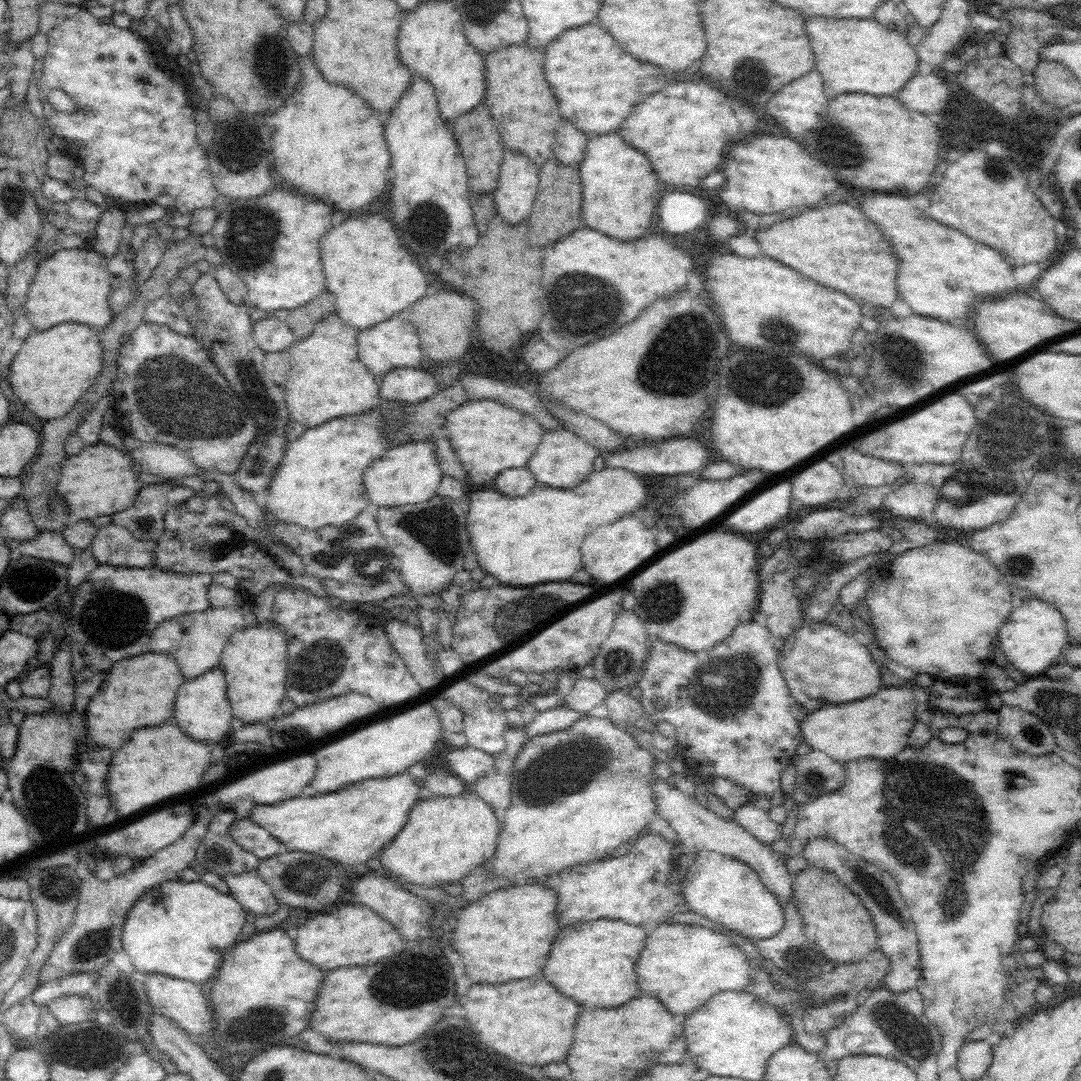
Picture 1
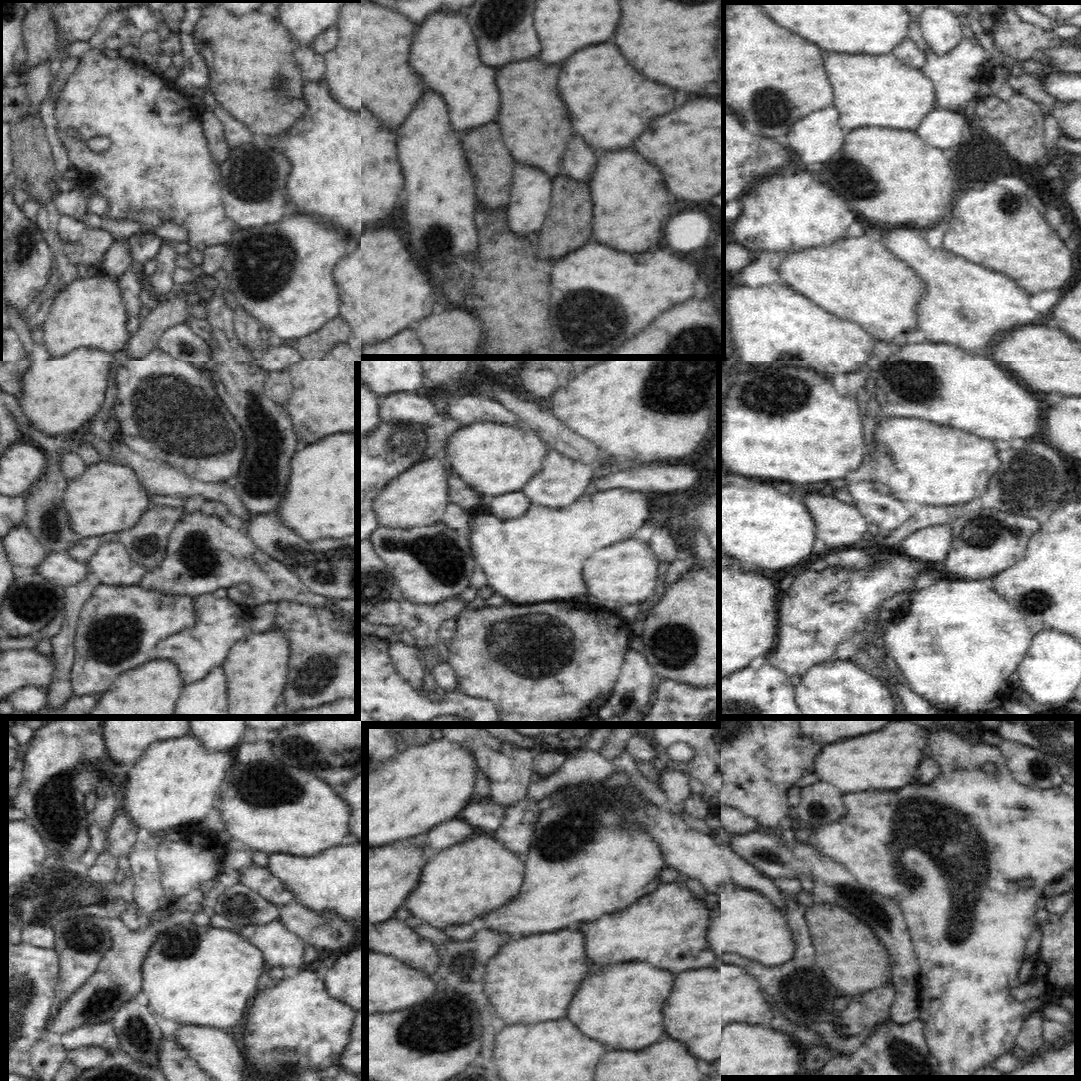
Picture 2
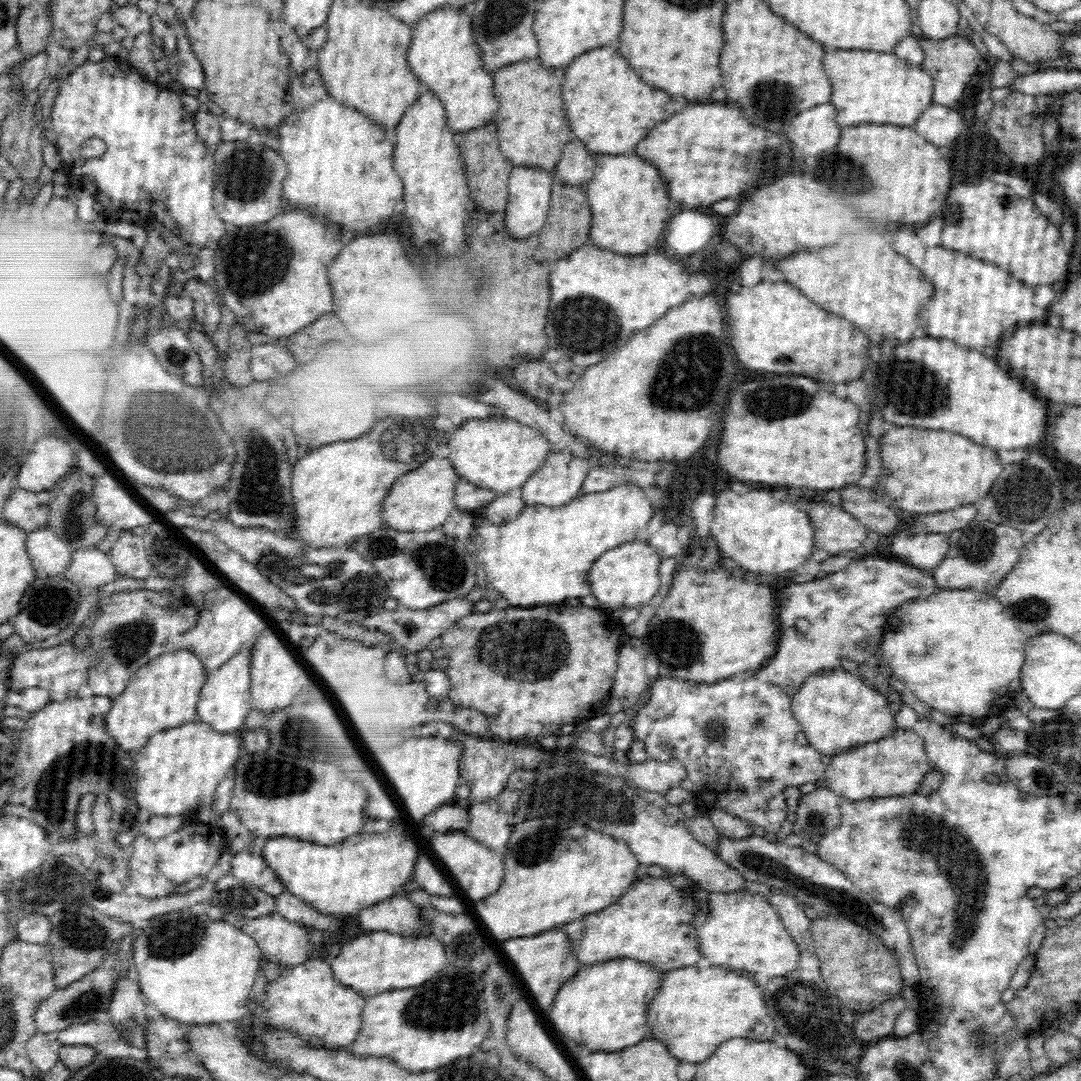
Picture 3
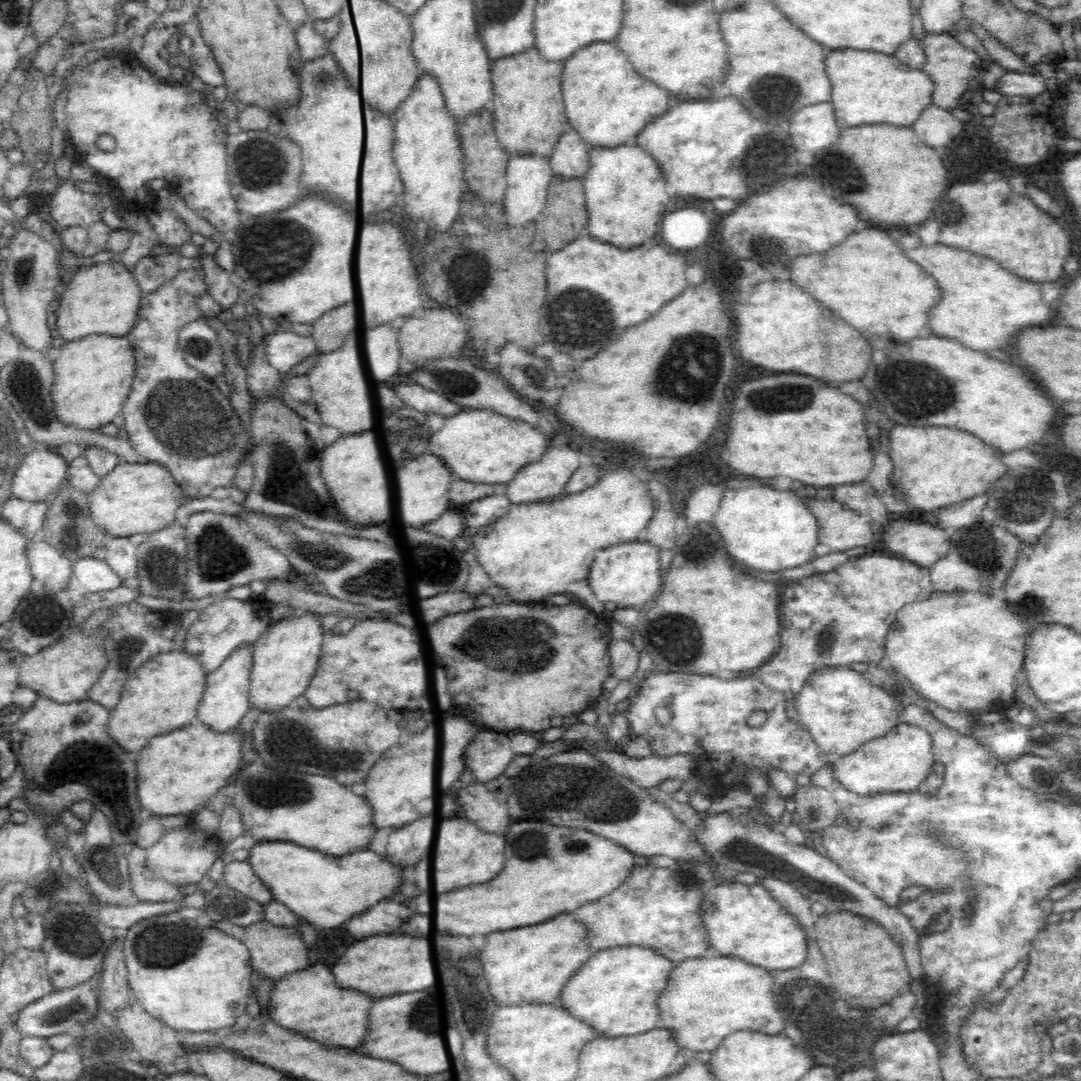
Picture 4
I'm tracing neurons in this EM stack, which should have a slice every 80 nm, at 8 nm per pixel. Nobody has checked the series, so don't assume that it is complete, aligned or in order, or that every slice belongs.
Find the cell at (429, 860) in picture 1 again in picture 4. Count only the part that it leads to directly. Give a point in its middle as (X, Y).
(452, 854)

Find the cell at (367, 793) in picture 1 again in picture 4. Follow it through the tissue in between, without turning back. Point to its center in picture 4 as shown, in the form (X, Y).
(326, 891)

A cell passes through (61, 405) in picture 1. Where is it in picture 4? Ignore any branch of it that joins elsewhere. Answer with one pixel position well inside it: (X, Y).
(93, 375)

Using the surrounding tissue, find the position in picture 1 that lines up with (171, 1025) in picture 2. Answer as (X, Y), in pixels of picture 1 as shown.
(148, 982)

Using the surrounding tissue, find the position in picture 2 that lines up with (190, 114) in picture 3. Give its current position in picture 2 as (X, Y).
(198, 112)

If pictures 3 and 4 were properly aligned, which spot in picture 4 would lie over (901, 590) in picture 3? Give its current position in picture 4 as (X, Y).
(902, 587)

